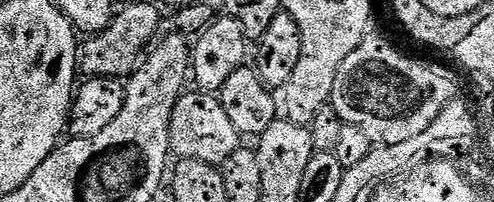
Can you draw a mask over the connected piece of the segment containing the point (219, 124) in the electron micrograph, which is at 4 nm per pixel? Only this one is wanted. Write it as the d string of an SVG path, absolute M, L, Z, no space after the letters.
M208 91L185 92L176 101L168 123L168 147L177 158L201 161L207 165L223 166L224 160L241 148L242 134L222 107L219 96Z

